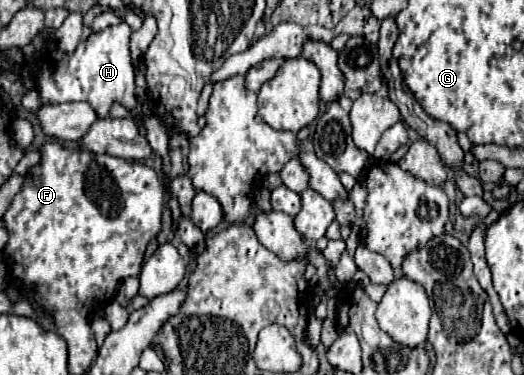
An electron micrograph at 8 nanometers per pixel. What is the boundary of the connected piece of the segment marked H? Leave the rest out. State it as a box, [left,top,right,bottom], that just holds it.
[21,21,139,119]

